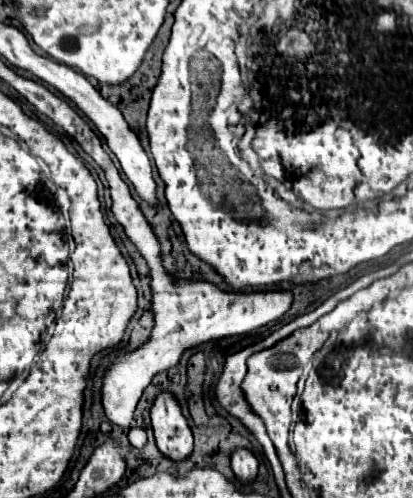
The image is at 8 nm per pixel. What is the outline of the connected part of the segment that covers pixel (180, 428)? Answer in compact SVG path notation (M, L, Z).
M162 390L150 408L158 450L170 460L184 460L192 452L192 430L176 396Z

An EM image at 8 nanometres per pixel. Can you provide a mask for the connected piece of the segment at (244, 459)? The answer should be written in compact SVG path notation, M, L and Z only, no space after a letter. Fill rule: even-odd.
M236 448L236 450L232 452L232 456L230 456L230 462L232 462L234 474L236 474L240 480L244 480L244 482L252 480L252 478L258 474L258 460L256 460L254 454L252 454L250 450L246 450L246 448Z

